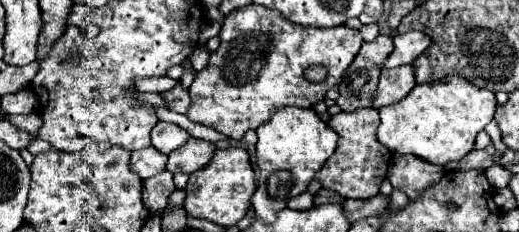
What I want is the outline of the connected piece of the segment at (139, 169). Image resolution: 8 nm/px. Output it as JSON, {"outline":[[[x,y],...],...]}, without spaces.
{"outline":[[[147,146],[147,148],[141,148],[141,150],[135,150],[131,154],[131,168],[145,180],[145,178],[151,178],[159,172],[165,170],[165,164],[167,164],[167,154],[161,154],[157,148],[153,146]]]}

